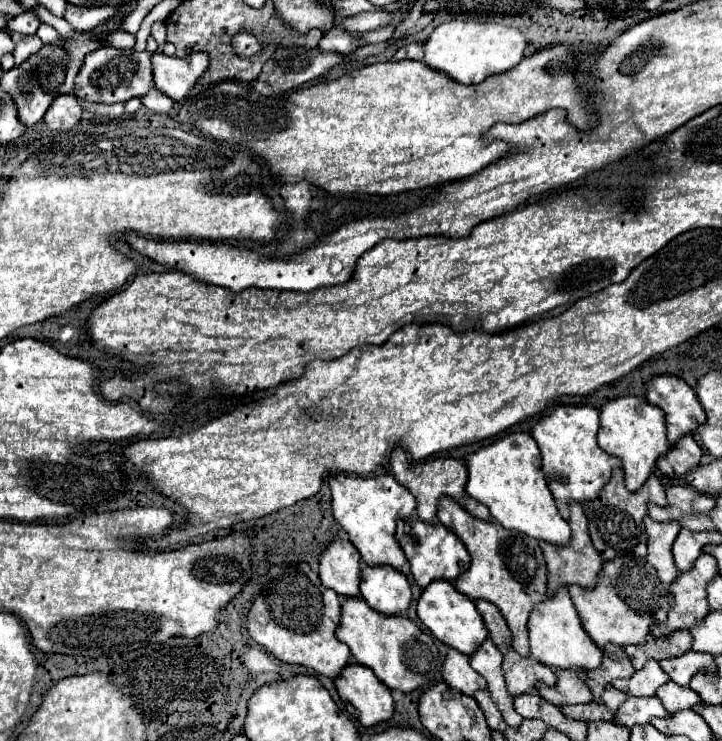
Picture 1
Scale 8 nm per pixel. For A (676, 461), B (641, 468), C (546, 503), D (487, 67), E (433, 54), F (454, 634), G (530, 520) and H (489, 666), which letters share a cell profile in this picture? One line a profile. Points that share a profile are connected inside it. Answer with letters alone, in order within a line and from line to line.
A
B
C G
D E
F
H

